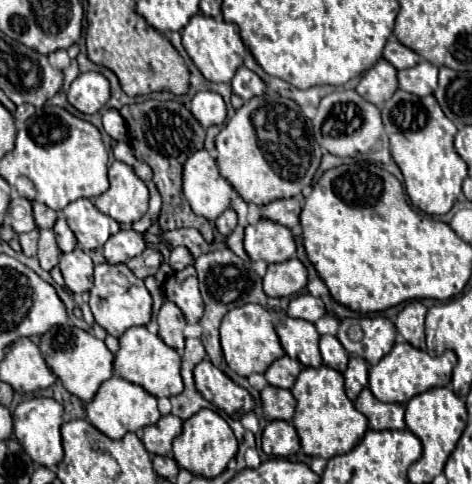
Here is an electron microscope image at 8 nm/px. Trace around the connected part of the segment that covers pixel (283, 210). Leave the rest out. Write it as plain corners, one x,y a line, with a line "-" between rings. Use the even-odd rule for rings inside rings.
291,197
291,199
277,199
273,203
267,203
261,207
263,209
263,217
283,223
291,228
292,234
296,237
301,236
302,228
299,225
299,213
303,209
303,201

